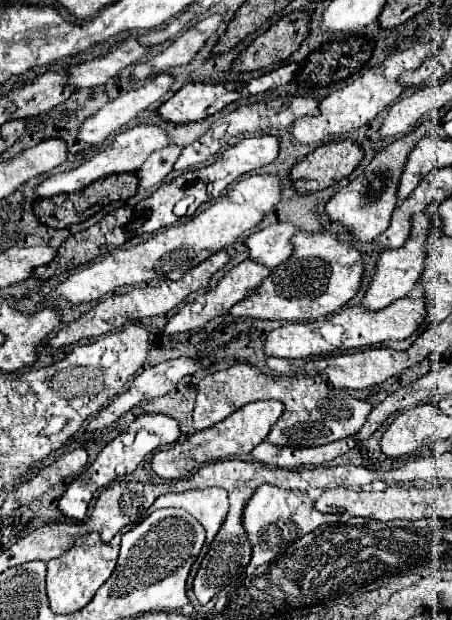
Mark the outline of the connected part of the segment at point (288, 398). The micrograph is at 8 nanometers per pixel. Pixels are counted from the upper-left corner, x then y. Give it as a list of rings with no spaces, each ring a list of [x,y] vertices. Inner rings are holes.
[[[234,364],[226,370],[208,374],[198,384],[194,406],[194,428],[204,430],[232,414],[232,408],[242,408],[248,398],[276,398],[284,402],[284,414],[272,426],[268,440],[278,446],[320,446],[354,436],[372,410],[370,402],[352,398],[346,390],[328,386],[320,376],[270,376],[252,364]]]

